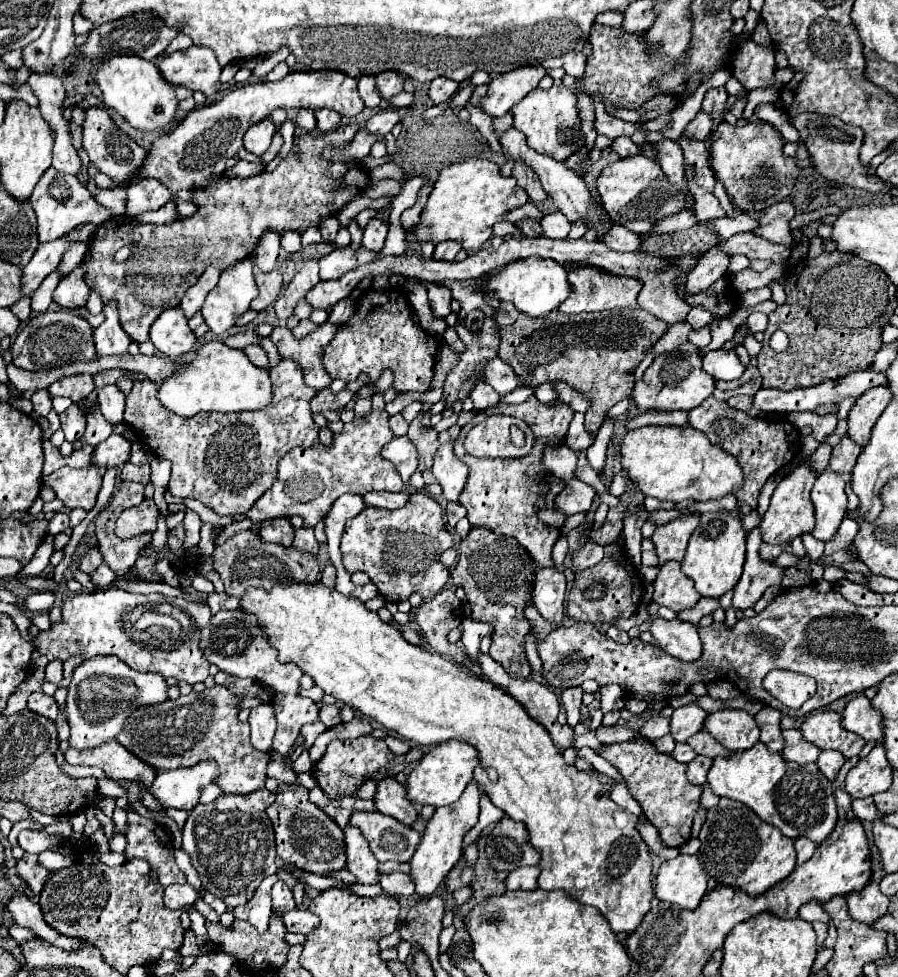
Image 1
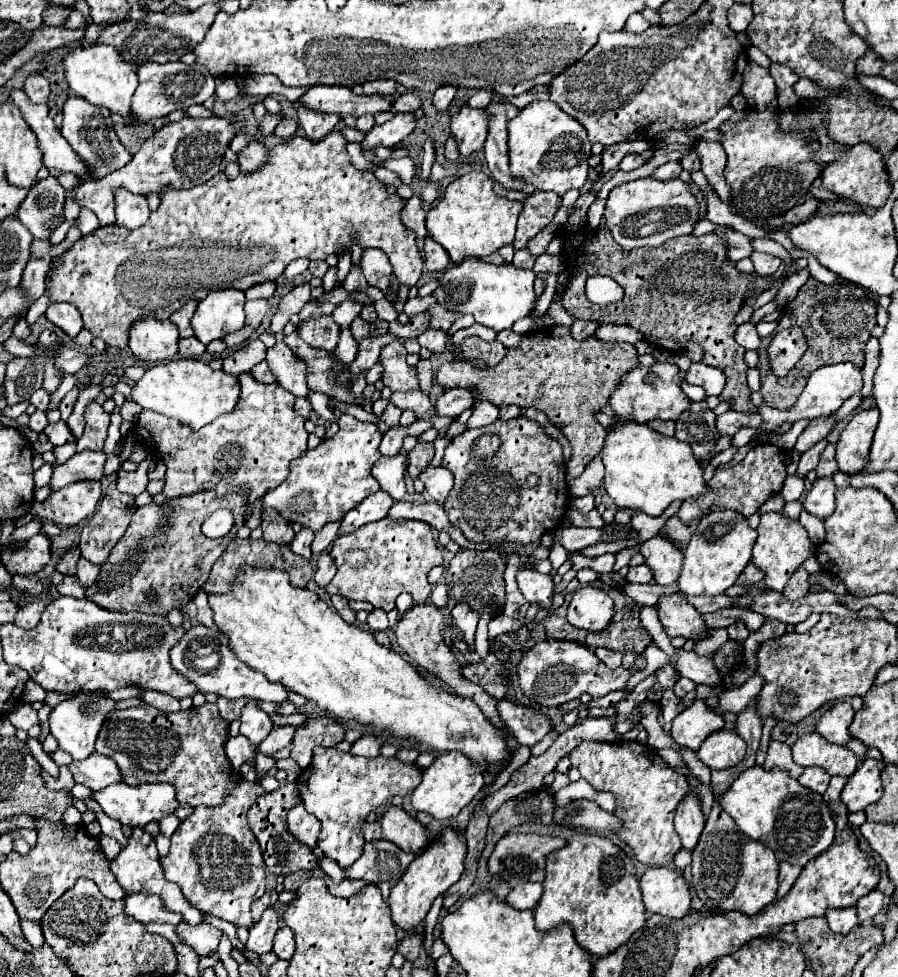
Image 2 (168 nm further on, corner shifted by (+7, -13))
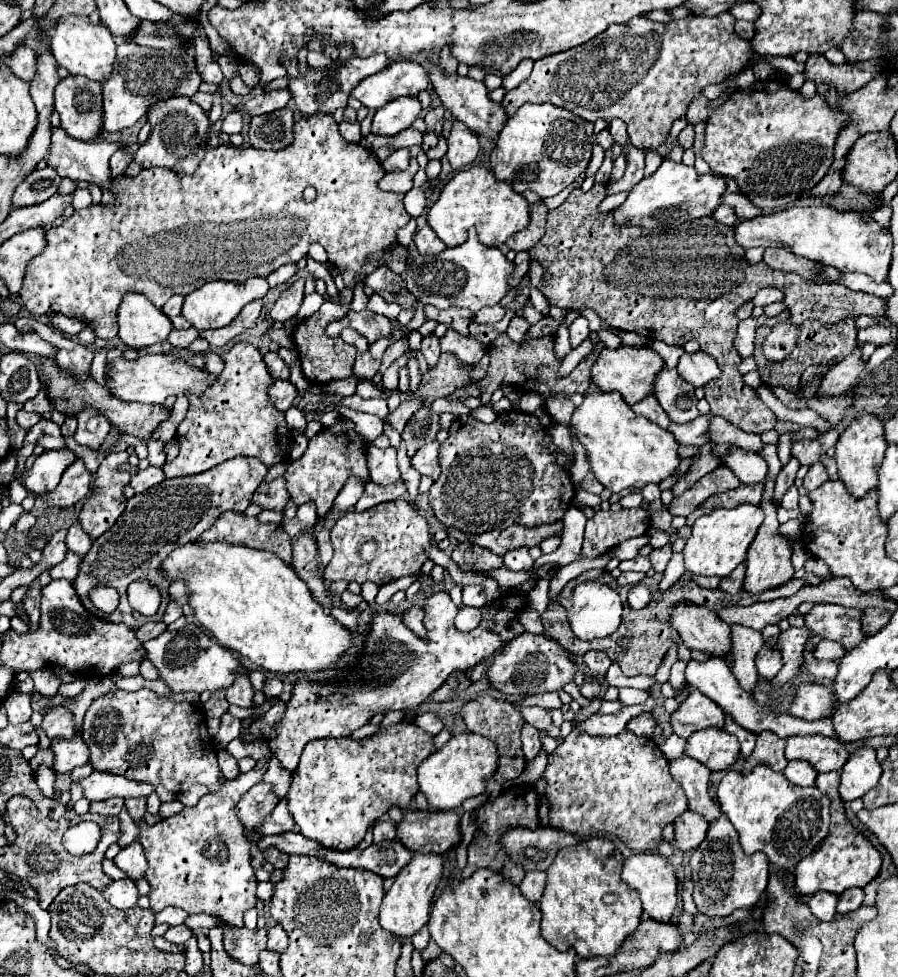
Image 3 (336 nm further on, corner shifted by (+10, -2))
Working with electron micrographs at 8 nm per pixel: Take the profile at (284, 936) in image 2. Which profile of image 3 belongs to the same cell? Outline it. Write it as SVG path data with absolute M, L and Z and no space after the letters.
M272 926L268 928L268 946L266 950L272 950L272 952L282 952L288 944L288 936L284 932L282 926Z

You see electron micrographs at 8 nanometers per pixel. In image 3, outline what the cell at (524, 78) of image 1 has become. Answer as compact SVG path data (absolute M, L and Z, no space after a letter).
M456 122L452 128L452 134L448 138L448 152L446 158L454 172L464 170L468 164L472 164L478 156L478 138L466 128L466 124Z

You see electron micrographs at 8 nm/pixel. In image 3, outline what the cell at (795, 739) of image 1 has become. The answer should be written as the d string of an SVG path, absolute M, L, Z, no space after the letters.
M762 732L756 740L756 748L752 750L752 754L744 760L742 766L742 774L750 774L752 768L766 764L770 768L774 768L774 772L782 772L788 764L786 756L784 756L784 740L778 738L772 732Z

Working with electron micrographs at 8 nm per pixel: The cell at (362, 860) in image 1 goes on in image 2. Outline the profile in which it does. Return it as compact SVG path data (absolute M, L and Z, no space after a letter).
M317 747L313 763L299 775L299 797L309 813L321 821L319 847L325 857L333 859L341 869L349 869L363 851L363 835L359 825L365 817L393 795L407 795L421 781L421 771L415 765L405 765L397 759L385 757L355 757L339 749Z

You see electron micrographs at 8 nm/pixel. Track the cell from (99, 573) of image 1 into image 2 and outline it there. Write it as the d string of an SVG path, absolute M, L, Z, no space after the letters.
M81 559L77 563L77 579L83 587L91 587L93 583L97 583L97 575L99 575L99 567L89 563L87 559Z

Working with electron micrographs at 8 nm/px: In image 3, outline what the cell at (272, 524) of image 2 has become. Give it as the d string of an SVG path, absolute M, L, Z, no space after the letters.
M282 476L272 482L262 482L254 492L254 502L266 510L284 510L288 498L290 496L286 492L286 480Z

